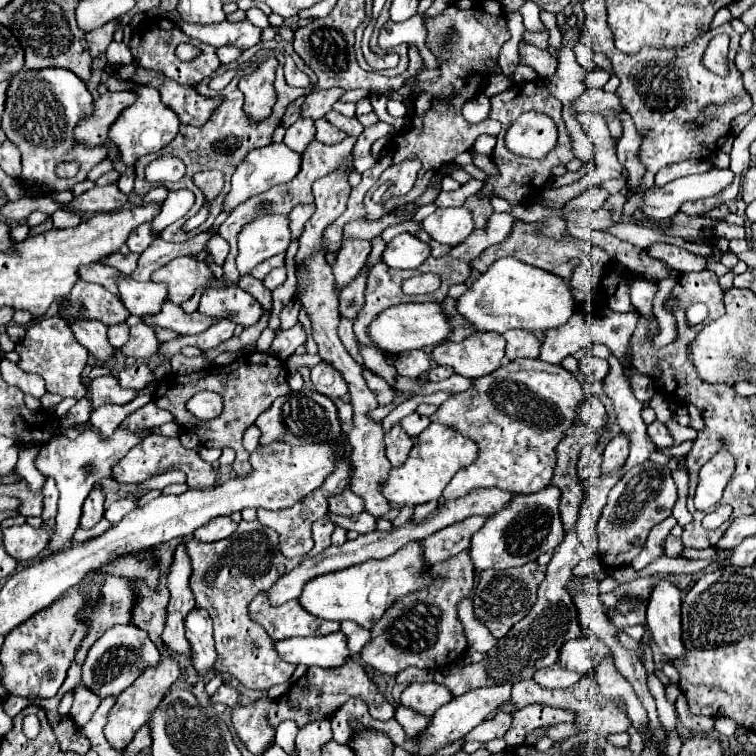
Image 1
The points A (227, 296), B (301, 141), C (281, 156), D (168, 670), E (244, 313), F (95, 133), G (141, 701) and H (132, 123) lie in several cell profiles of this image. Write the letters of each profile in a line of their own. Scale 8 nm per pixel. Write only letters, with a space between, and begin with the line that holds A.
A E
B
C
D G
F
H

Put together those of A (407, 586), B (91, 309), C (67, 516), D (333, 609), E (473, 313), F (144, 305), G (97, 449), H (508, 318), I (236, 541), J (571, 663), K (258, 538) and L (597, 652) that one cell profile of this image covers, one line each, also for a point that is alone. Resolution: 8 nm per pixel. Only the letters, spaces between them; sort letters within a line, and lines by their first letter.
A D
B
C G
E H
F
I K
J L

